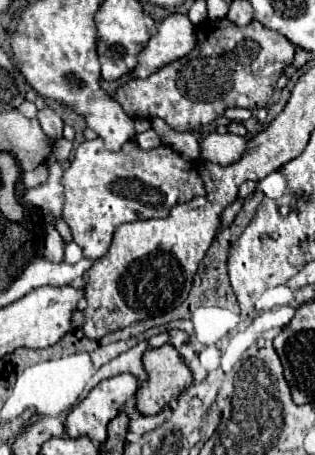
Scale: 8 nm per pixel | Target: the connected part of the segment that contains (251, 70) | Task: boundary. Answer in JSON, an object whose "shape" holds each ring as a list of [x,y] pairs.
{"shape":[[[221,18],[215,22],[205,20],[195,28],[195,34],[197,34],[197,42],[187,56],[171,64],[165,64],[163,68],[159,68],[145,80],[129,80],[125,86],[117,90],[115,100],[121,104],[125,114],[129,114],[135,120],[137,118],[147,118],[147,120],[163,118],[173,130],[193,132],[195,128],[205,128],[207,124],[223,116],[227,108],[237,106],[237,108],[255,110],[255,108],[265,108],[273,104],[275,84],[279,76],[283,74],[283,68],[291,66],[293,54],[295,54],[295,46],[283,34],[277,34],[275,30],[265,28],[257,20],[239,28],[227,18]]]}

